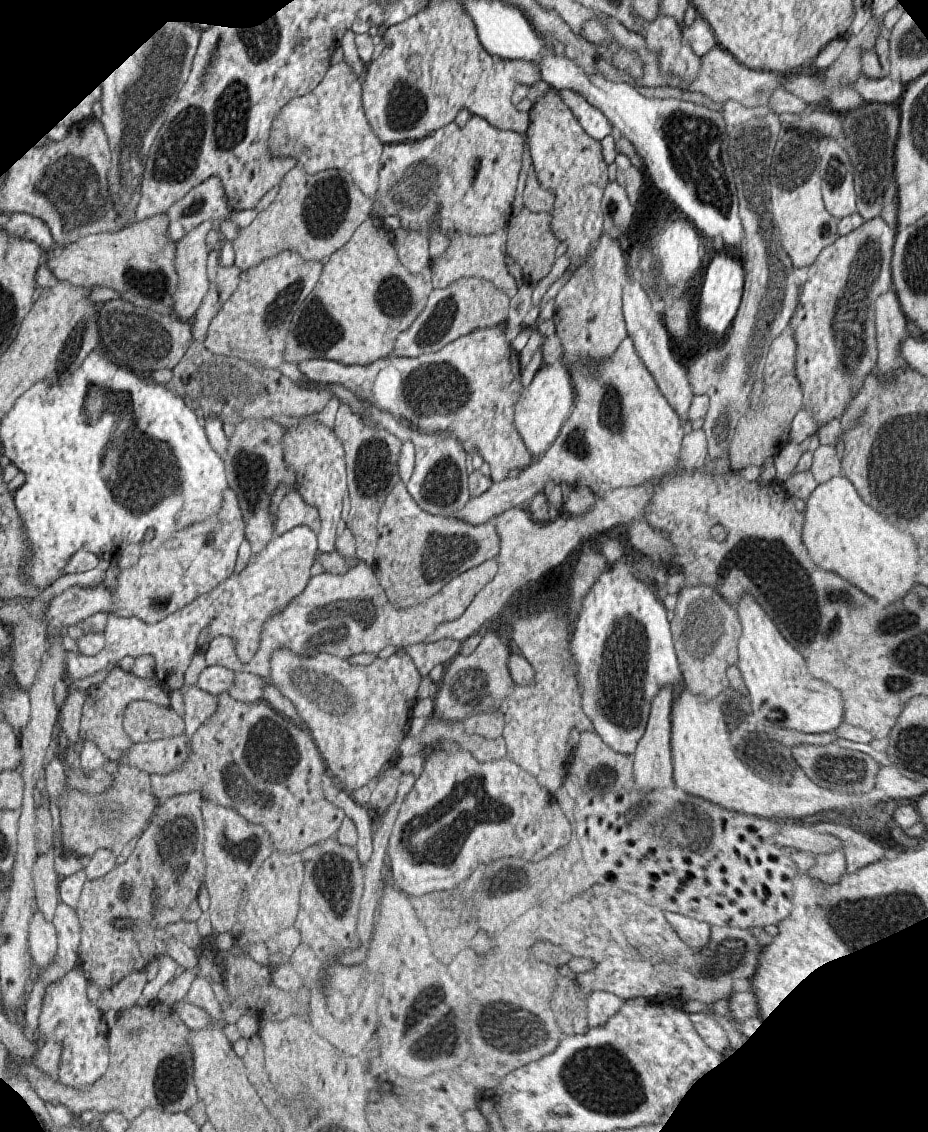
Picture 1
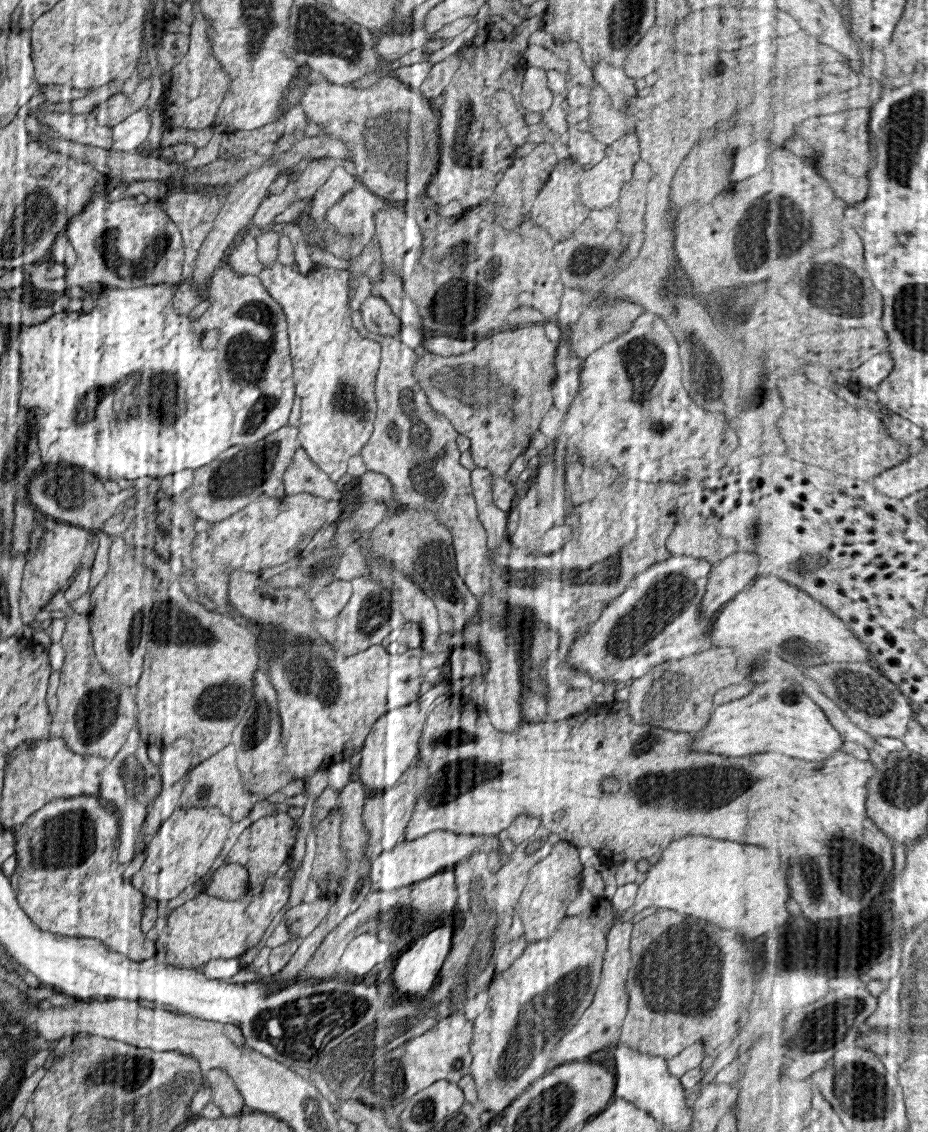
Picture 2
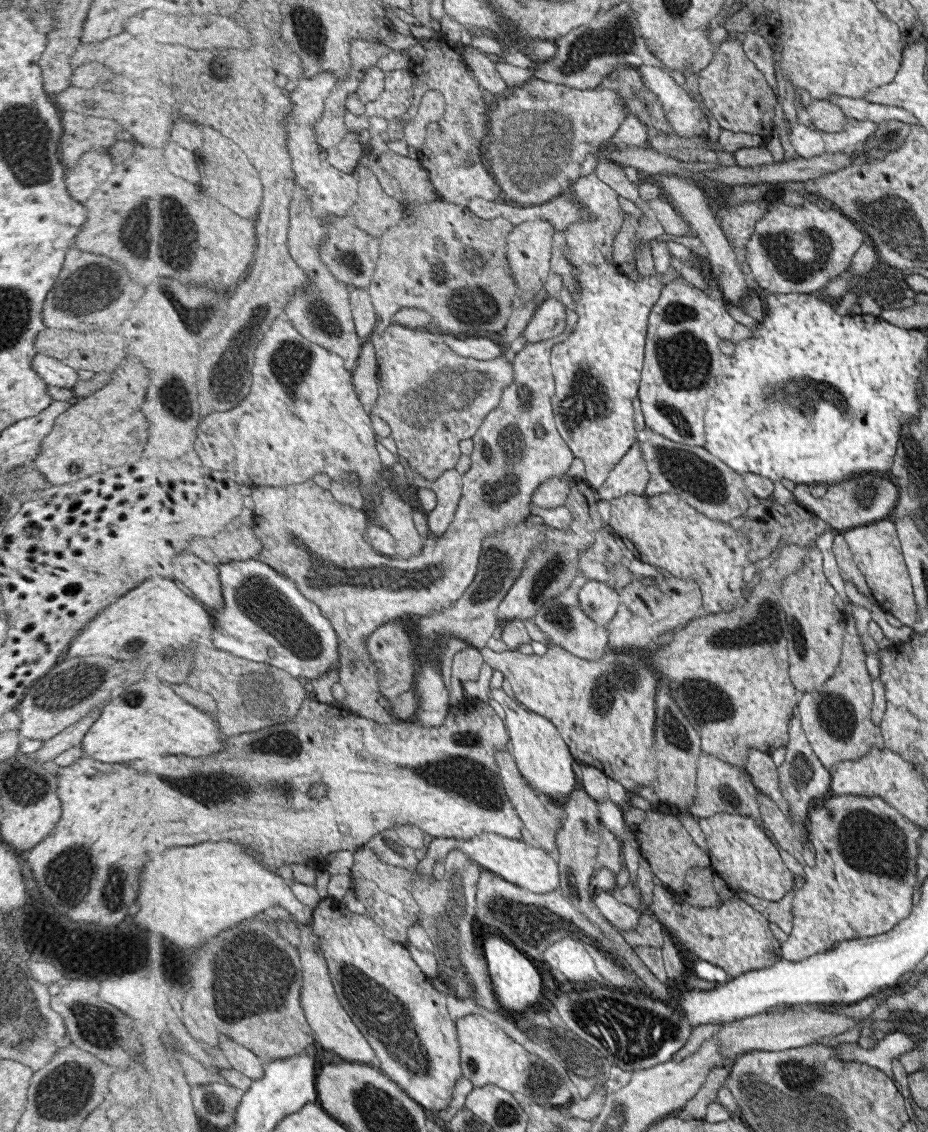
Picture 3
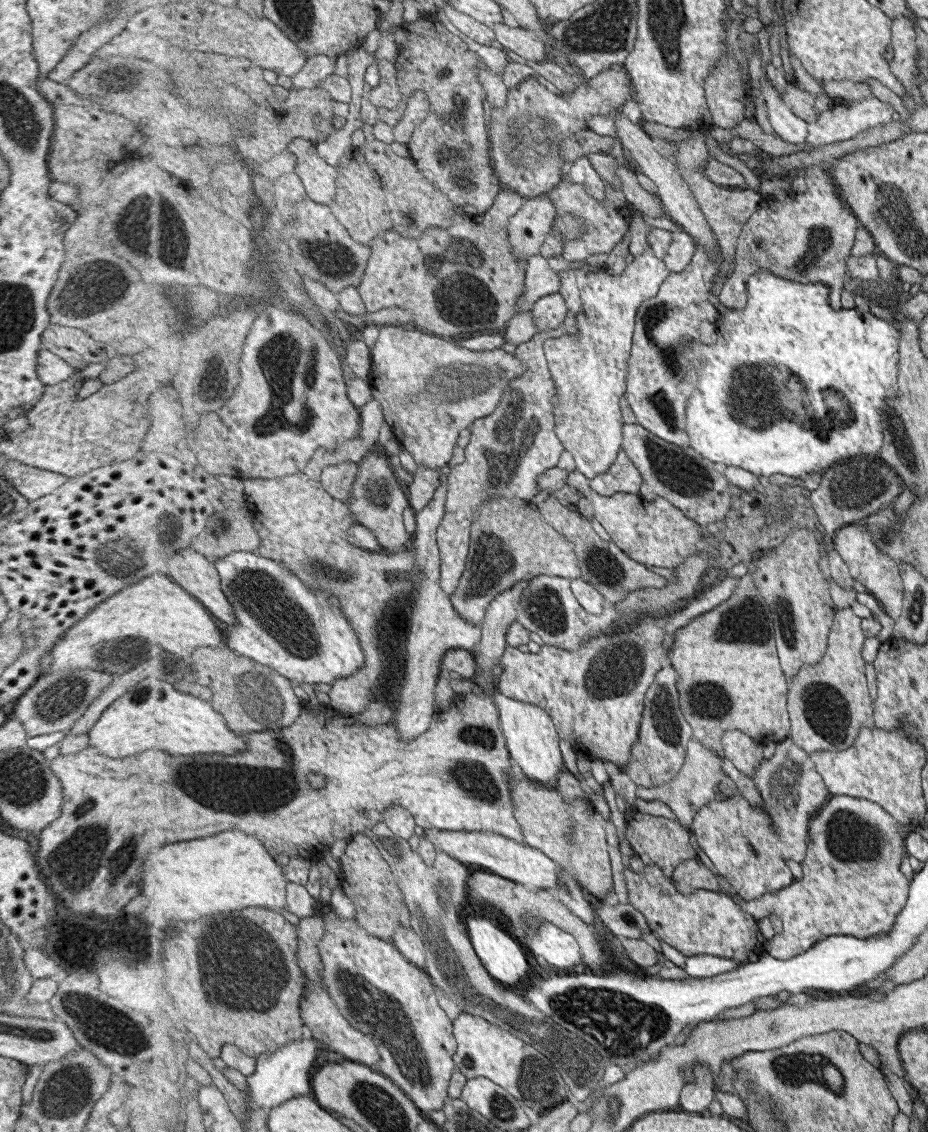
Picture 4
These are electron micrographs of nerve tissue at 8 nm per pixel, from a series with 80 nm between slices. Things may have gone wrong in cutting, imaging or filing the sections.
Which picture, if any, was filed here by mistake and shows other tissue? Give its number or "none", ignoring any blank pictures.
none

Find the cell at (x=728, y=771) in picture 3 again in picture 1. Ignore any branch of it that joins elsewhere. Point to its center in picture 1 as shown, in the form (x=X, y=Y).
(x=478, y=254)

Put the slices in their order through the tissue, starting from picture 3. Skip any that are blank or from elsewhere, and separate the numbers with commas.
3, 2, 4, 1

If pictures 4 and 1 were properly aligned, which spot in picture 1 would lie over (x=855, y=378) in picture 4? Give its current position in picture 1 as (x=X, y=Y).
(x=60, y=407)

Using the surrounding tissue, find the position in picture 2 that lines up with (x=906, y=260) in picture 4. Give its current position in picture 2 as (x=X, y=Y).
(x=21, y=260)

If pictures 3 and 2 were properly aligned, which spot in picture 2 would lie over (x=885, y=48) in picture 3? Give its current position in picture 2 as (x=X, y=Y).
(x=42, y=48)

